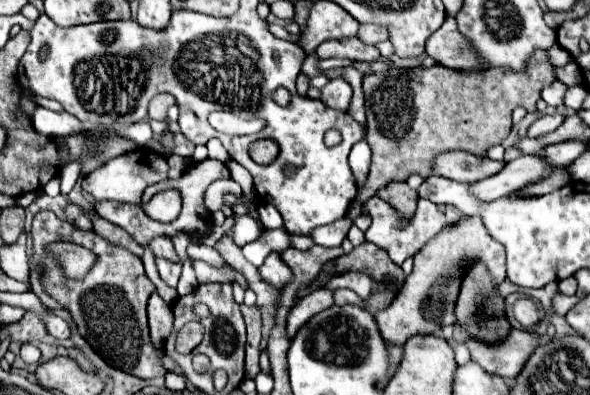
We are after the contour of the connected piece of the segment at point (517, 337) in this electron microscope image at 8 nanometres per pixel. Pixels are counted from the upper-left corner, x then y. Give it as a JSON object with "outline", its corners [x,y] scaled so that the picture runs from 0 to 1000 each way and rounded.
{"outline":[[[868,833],[861,858],[841,878],[800,858],[793,858],[790,873],[800,894],[800,909],[817,934],[858,959],[875,959],[881,949],[881,934],[888,934],[888,924],[895,919],[895,904],[902,904],[908,878],[922,873],[925,863],[932,863],[929,848],[908,848],[902,838]]]}

